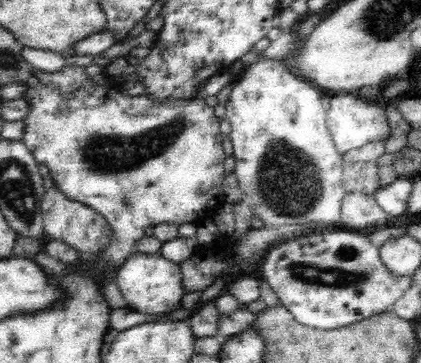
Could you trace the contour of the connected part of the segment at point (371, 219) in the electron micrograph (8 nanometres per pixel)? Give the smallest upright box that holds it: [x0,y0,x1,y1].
[341,193,396,229]

